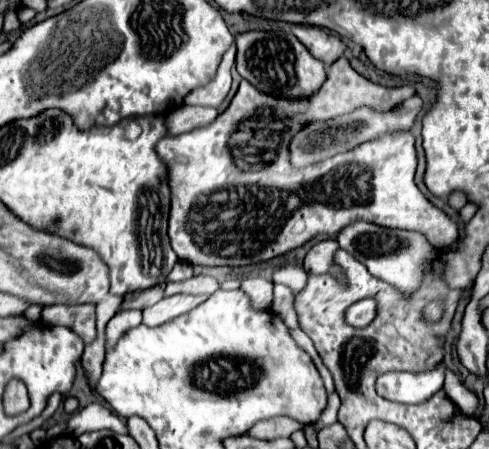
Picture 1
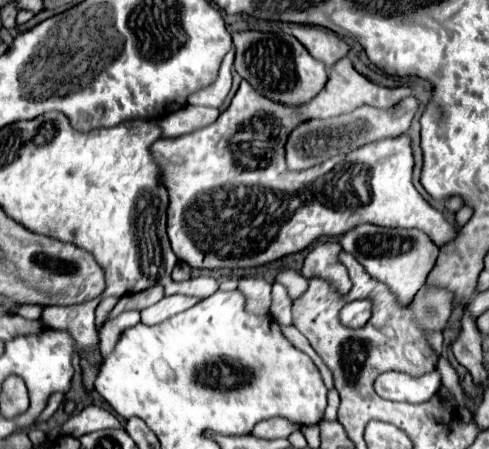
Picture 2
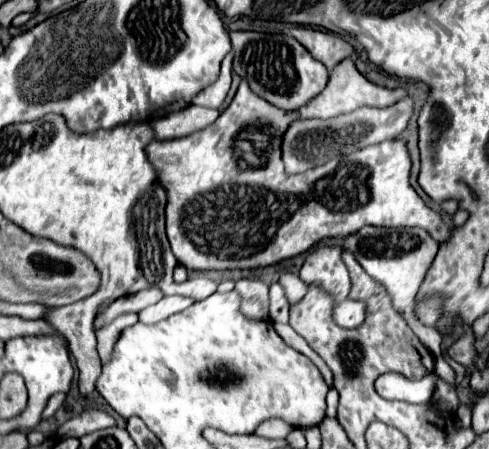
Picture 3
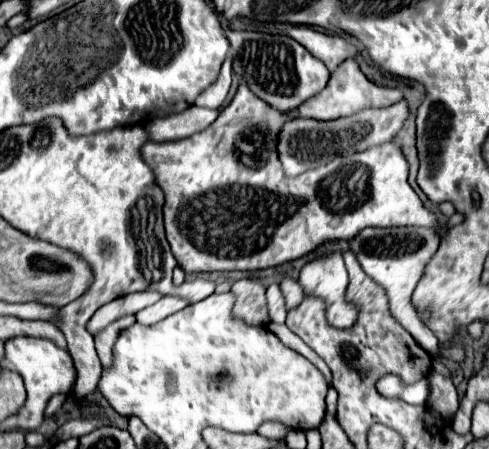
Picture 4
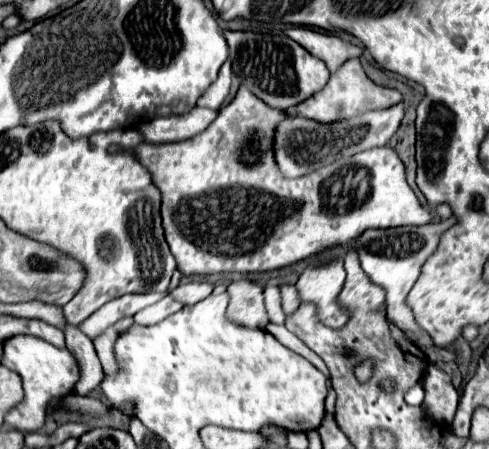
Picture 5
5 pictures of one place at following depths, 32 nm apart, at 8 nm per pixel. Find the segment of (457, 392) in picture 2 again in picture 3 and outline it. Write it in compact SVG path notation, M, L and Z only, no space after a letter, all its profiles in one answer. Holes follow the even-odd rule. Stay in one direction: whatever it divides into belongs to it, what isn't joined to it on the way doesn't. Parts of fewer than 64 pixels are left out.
M364 226L356 234L344 238L344 242L346 242L346 250L350 250L356 256L356 260L366 270L366 274L372 276L388 290L394 310L406 320L406 324L433 353L434 372L440 374L440 378L454 384L454 370L446 364L441 351L442 336L435 329L418 322L414 314L416 288L420 286L420 280L426 276L426 268L430 268L438 252L438 242L424 228L376 228L376 226Z

